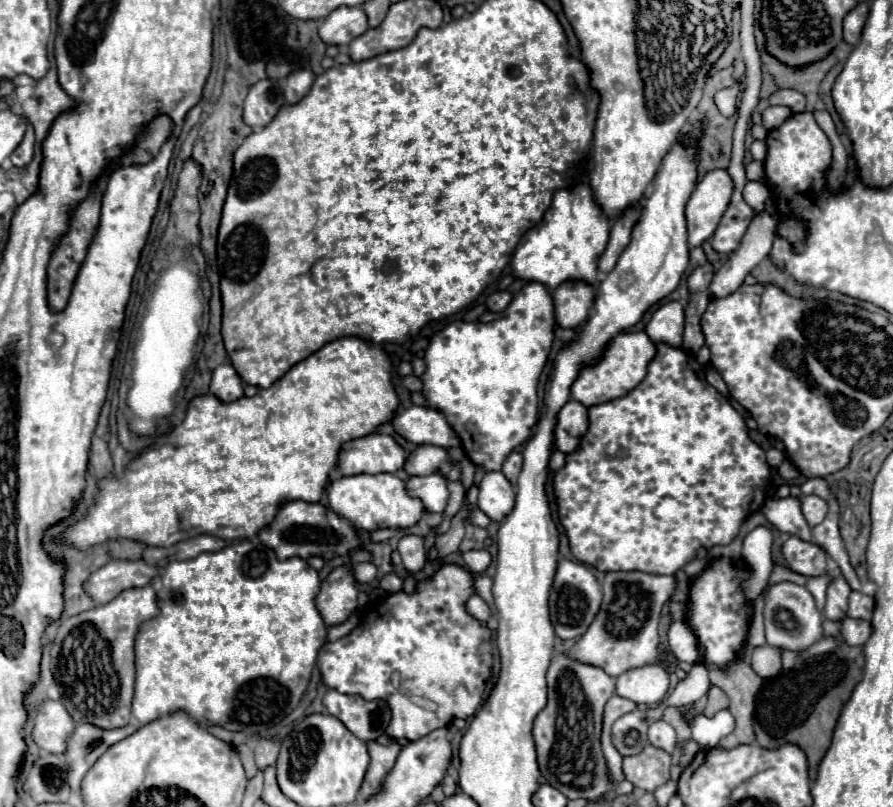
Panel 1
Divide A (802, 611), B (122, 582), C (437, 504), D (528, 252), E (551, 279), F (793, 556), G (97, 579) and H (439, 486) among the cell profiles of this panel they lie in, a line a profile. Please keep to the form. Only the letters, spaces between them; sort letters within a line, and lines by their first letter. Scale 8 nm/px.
A
B G
C H
D E
F

